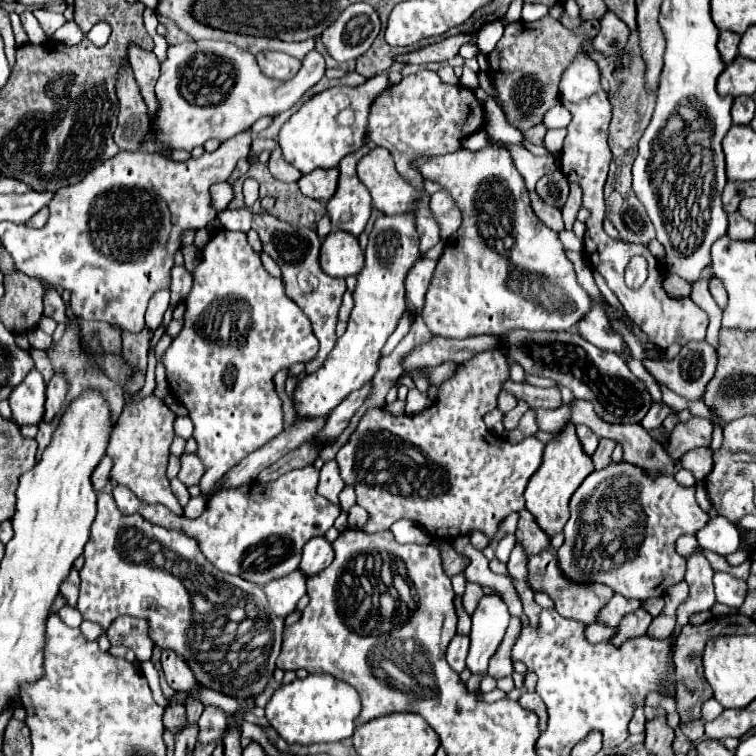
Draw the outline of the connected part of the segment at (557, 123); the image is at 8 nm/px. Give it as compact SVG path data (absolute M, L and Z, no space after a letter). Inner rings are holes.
M556 105L556 107L552 107L546 115L544 115L544 125L546 127L568 127L568 123L570 123L570 119L572 119L572 115L570 115L570 111L564 107L564 105Z

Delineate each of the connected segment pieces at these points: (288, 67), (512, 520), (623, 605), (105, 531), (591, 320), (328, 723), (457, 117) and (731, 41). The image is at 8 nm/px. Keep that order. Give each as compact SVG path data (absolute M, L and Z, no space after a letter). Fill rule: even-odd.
M262 51L256 55L258 67L266 77L274 79L292 79L296 71L300 69L300 61L296 57L290 57L286 53L276 53L276 51Z
M512 513L506 517L506 519L504 519L504 521L499 526L495 538L489 543L489 545L496 546L497 543L507 534L515 533L517 529L518 519L518 513Z
M614 595L610 599L610 603L606 603L600 611L600 615L596 617L596 623L602 623L606 627L618 627L620 619L630 613L630 611L636 611L640 607L640 601L636 599L626 599L622 595Z
M98 493L98 515L90 529L90 539L84 547L86 563L80 571L80 597L78 597L78 611L86 621L100 623L104 629L120 617L144 617L150 627L152 641L164 649L174 649L182 655L188 665L192 667L196 681L202 687L226 693L238 701L244 701L252 695L260 695L266 685L272 681L272 673L276 669L276 659L282 647L282 631L284 619L296 609L300 597L306 595L306 579L300 569L292 571L284 579L274 579L266 587L258 587L242 577L234 577L228 573L218 571L208 563L208 559L198 549L198 543L184 533L168 531L160 525L146 521L142 515L120 515L116 501L108 493ZM182 567L182 577L176 569ZM190 589L198 589L198 601L202 607L196 609L192 603ZM234 609L246 609L246 619L240 623L232 621Z
M592 305L592 311L588 311L588 315L584 315L584 319L580 319L580 323L574 325L574 329L586 341L604 351L614 351L618 355L622 355L624 351L622 337L616 335L616 331L610 327L610 321L600 305Z
M314 673L306 679L296 679L290 685L282 685L274 691L266 705L266 717L278 735L286 743L320 743L320 741L342 741L352 737L356 717L360 715L360 695L352 685L332 675Z
M418 71L414 75L404 77L400 83L388 87L384 93L376 97L370 111L370 123L368 123L368 139L374 141L378 147L386 147L396 163L398 173L410 181L410 185L418 191L422 191L422 175L414 167L414 161L420 157L436 157L447 153L454 153L460 149L460 141L474 131L482 127L484 121L484 109L480 101L474 97L474 93L460 85L446 85L440 81L440 77L434 71Z
M722 31L720 33L718 51L720 51L720 57L726 65L732 63L732 59L738 55L738 43L740 43L740 35L736 35L734 31Z

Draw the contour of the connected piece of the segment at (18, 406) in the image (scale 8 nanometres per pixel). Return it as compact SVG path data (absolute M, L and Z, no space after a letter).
M32 369L8 399L14 423L38 425L44 417L44 395L46 395L46 383L38 373L38 369Z

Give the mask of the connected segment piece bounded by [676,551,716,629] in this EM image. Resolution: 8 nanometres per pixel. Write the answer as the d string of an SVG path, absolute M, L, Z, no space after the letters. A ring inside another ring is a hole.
M700 551L696 555L688 557L688 569L686 569L686 583L690 587L688 599L678 607L678 623L676 629L682 629L688 623L688 617L692 613L708 611L716 603L714 585L712 585L712 567L706 561Z

